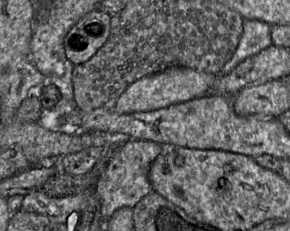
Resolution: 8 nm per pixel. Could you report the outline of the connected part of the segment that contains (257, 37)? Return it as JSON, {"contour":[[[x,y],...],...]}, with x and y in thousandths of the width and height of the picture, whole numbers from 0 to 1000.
{"contour":[[[841,82],[834,147],[800,247],[772,277],[755,325],[797,312],[824,273],[938,195],[934,108],[883,82]]]}

